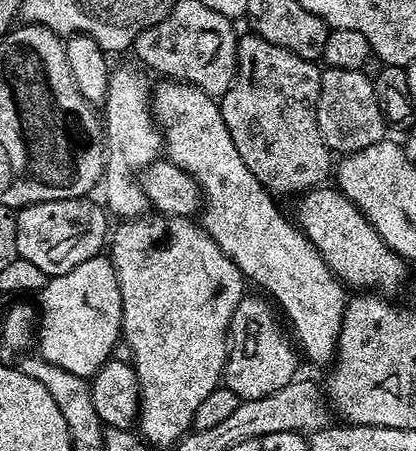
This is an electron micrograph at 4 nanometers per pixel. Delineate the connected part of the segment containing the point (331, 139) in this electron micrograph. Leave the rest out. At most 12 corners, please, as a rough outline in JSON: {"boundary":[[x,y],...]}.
{"boundary":[[326,68],[316,125],[348,155],[387,135],[373,82]]}

